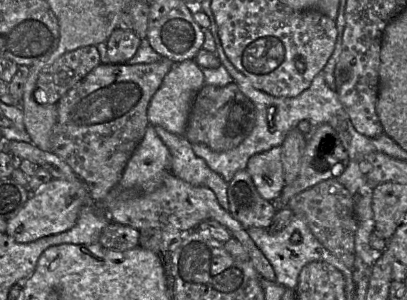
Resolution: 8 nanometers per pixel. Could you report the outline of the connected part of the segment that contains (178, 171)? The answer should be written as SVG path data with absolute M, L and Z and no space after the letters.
M161 126L154 127L170 151L171 173L191 185L208 187L215 193L220 206L229 211L228 182L210 169L202 158L196 156L192 143L185 135L171 133Z

